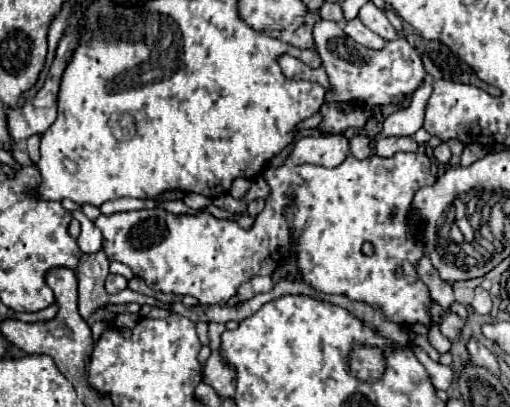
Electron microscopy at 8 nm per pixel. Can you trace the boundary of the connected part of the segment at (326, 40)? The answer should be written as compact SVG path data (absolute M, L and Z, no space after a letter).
M322 20L314 26L314 42L318 48L318 54L322 58L322 64L328 72L330 84L334 86L326 100L362 100L372 108L398 104L408 94L412 94L426 78L424 64L414 48L406 42L406 38L398 38L394 42L388 42L380 50L366 48L358 42L354 42L350 36L344 34L342 26L330 20Z

